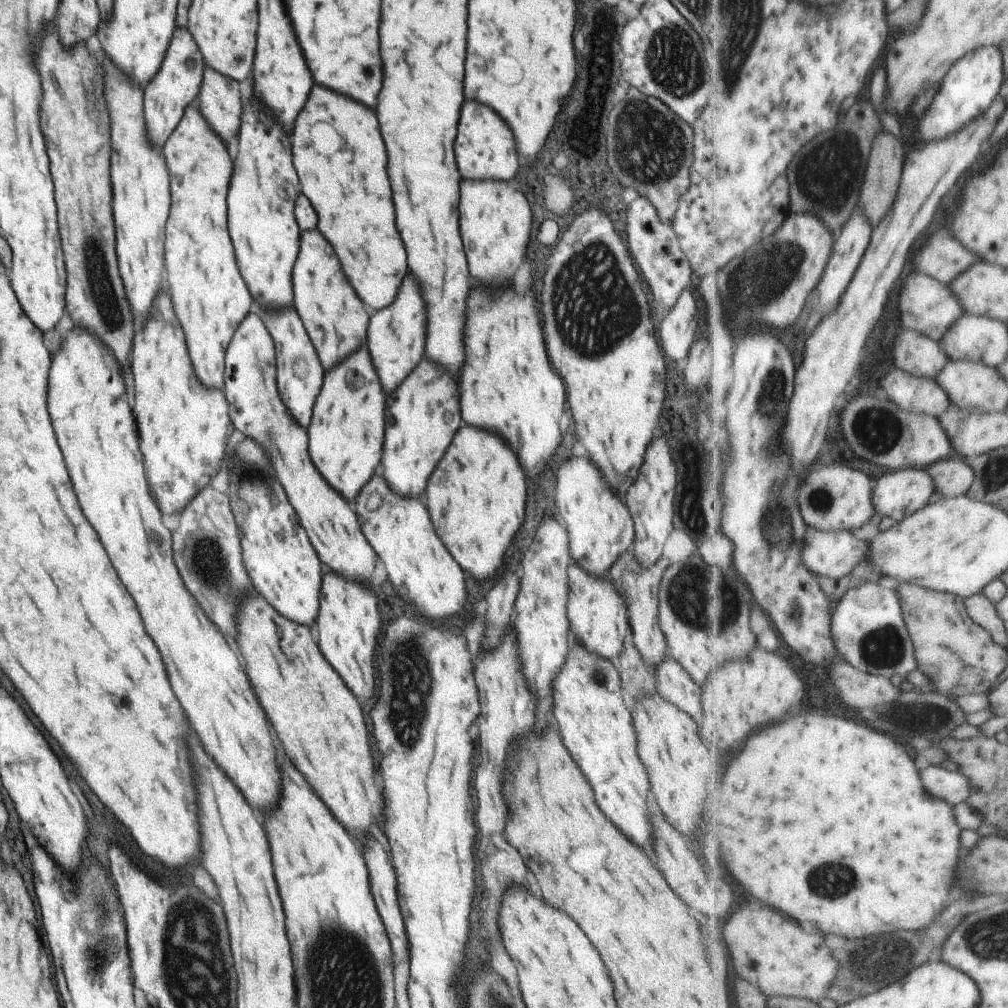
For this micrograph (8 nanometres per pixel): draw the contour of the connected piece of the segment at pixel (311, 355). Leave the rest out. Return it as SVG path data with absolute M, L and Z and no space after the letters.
M263 308L254 309L259 315L261 322L265 325L268 333L271 335L274 344L275 358L275 378L277 382L277 392L281 402L287 408L289 418L293 418L293 422L297 422L301 428L307 428L311 416L311 406L315 396L319 394L319 386L323 380L323 372L321 366L317 362L317 352L313 346L305 326L301 322L295 308L277 308L277 310L263 310Z

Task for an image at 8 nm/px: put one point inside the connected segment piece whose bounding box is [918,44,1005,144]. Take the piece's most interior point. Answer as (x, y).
(971, 86)

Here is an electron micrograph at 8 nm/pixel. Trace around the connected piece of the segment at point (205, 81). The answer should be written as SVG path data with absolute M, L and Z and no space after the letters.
M204 66L199 96L195 98L197 110L205 118L207 126L225 145L235 134L241 124L241 98L238 81Z

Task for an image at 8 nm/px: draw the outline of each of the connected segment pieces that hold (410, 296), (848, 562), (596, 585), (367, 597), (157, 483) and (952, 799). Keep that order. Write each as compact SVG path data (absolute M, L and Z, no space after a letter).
M405 276L393 304L375 312L367 324L369 358L373 362L373 368L379 376L379 382L381 382L381 388L385 392L393 392L421 360L423 334L425 334L423 300L419 296L419 288L417 288L415 280L411 276Z
M808 528L803 550L803 562L813 570L816 575L828 576L839 580L853 572L869 554L869 541L859 540L853 532L848 530L820 531Z
M571 562L568 566L566 578L569 594L567 594L565 610L569 622L569 634L581 646L585 646L589 654L614 663L617 656L621 654L623 640L630 632L624 599L607 577L593 578L575 562Z
M323 568L323 576L321 576L321 590L319 610L315 618L315 628L317 628L317 646L321 656L329 662L329 666L339 674L341 682L345 682L345 686L349 688L349 692L355 698L371 698L375 692L375 668L373 668L373 654L375 654L375 646L377 646L377 638L381 632L381 618L377 612L377 604L375 604L375 588L365 586L365 582L349 582L345 578L341 578L339 574L331 572L329 568Z
M165 278L161 290L151 302L147 318L138 324L132 337L133 358L131 358L131 376L133 376L133 416L139 432L139 450L143 454L143 466L147 482L155 494L155 502L163 514L175 514L189 504L201 488L221 469L225 454L227 437L234 427L228 415L228 406L222 390L207 390L193 374L193 366L187 356L185 336L181 324L173 312L169 286Z
M924 763L921 770L921 780L927 792L933 796L949 802L951 806L963 804L969 798L971 784L969 778L963 776L959 770L951 771L943 766Z

